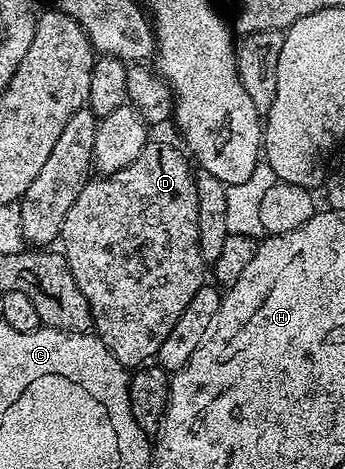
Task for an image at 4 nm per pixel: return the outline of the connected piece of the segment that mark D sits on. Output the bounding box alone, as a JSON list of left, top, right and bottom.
[60,142,204,369]

